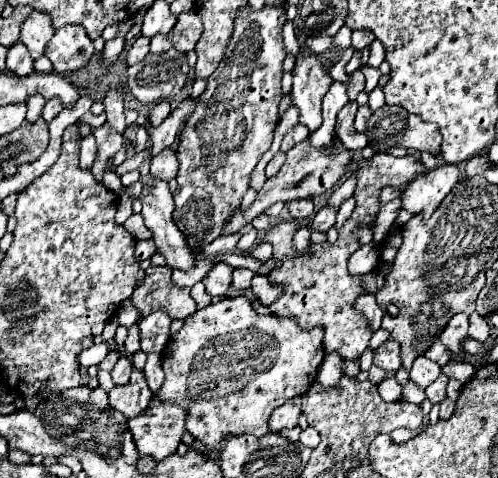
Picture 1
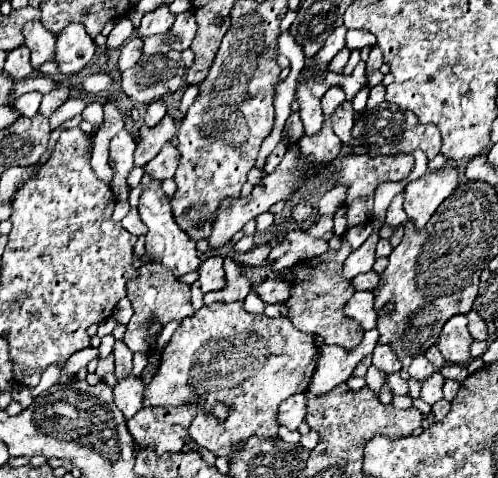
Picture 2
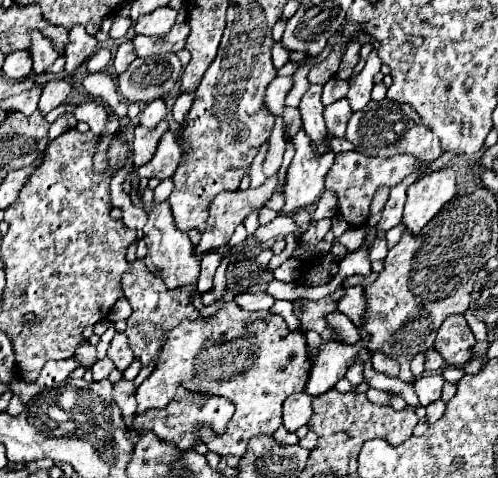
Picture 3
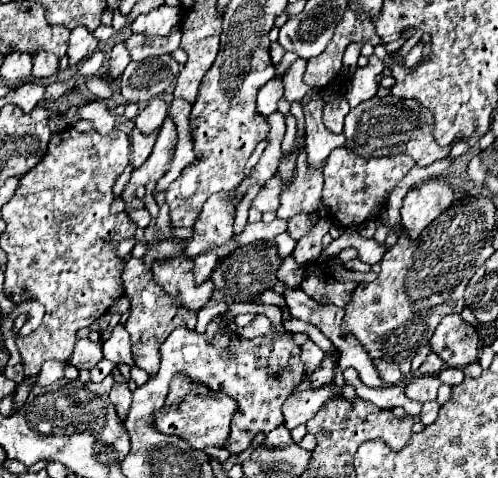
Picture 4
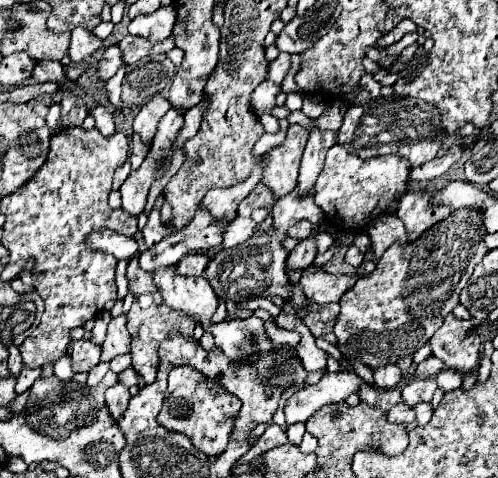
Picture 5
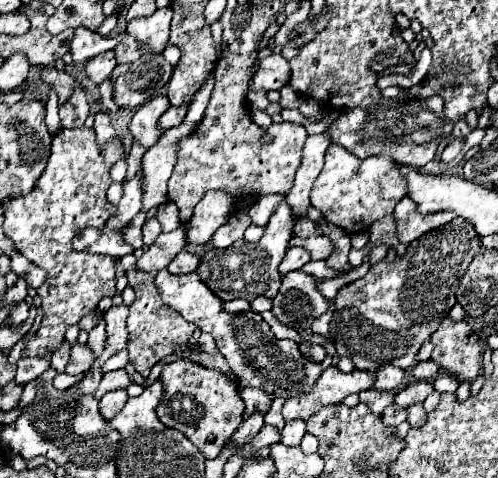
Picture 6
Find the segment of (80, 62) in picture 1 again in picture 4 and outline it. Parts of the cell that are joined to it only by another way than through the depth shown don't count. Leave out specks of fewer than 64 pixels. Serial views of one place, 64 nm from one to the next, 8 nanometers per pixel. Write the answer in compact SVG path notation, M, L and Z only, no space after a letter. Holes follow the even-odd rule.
M76 26L70 32L70 42L66 52L70 58L70 66L88 58L92 52L96 52L96 48L98 48L98 40L92 36L92 32L88 32L84 26Z

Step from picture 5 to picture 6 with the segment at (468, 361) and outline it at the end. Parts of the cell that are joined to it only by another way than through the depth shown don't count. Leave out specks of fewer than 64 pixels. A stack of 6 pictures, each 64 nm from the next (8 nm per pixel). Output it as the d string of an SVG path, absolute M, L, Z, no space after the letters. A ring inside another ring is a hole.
M446 316L440 328L432 334L430 342L434 344L432 360L460 382L474 382L476 376L482 374L480 340L468 322L454 322L450 316Z

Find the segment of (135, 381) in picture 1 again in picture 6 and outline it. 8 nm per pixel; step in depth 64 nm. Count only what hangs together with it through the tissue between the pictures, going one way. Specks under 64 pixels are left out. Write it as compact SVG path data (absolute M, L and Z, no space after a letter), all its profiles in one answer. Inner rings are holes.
M118 388L118 390L112 390L112 392L106 392L100 400L100 412L106 420L110 420L112 416L116 416L116 412L120 412L120 408L124 408L128 400L128 394L124 388Z

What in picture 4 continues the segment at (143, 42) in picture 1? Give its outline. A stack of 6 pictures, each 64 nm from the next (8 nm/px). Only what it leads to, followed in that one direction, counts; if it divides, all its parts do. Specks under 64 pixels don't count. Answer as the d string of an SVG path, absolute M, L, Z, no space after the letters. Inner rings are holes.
M116 44L114 48L112 48L112 52L110 52L110 58L108 58L108 66L110 66L110 76L112 78L118 78L122 72L124 72L124 68L130 64L130 52L128 52L128 48L126 48L126 44Z

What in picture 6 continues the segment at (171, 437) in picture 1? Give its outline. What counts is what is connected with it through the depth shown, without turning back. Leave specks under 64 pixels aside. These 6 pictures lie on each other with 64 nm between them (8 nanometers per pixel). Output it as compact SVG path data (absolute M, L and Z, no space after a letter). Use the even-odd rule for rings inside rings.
M176 360L172 364L166 364L160 378L164 380L164 396L158 406L158 420L168 428L180 430L188 440L192 440L192 444L206 458L216 458L222 452L222 448L228 444L230 436L240 426L242 414L244 414L244 400L238 396L238 390L234 388L234 384L222 372L202 368L190 360Z

